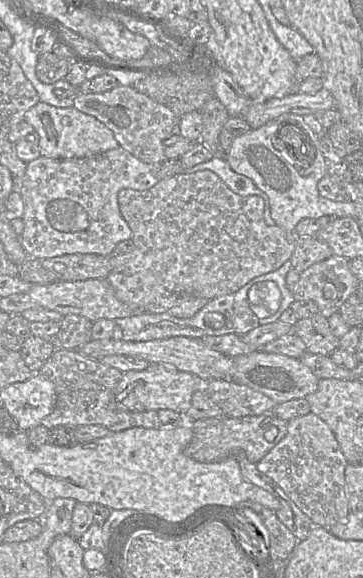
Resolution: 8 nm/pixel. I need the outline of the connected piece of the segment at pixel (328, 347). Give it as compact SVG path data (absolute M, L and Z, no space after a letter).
M319 313L298 320L293 333L304 342L308 353L330 356L339 349L340 339L332 333L328 318Z

